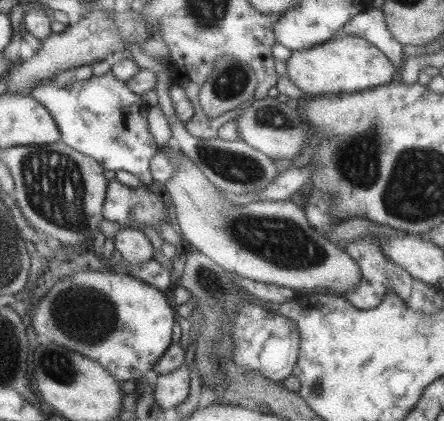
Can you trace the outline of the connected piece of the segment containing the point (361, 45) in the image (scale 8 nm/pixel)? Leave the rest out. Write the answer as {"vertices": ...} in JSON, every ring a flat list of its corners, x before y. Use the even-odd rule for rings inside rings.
{"vertices":[[341,36,328,39,322,44,311,46,299,51,291,51,291,56,285,61,287,75,290,80,304,92,307,97,338,93,360,92,366,88,388,84,399,77,400,68,394,66,390,59,368,40,358,36]]}

